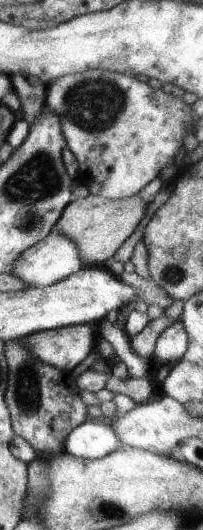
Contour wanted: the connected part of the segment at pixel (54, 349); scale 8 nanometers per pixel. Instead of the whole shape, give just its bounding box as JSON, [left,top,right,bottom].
[28,323,93,373]

